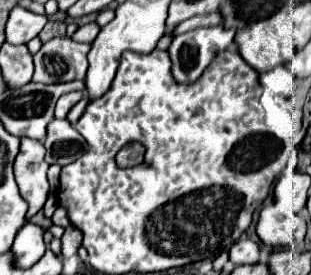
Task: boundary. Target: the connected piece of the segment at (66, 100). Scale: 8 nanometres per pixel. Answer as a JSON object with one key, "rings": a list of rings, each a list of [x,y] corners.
{"rings":[[[72,91],[72,93],[66,93],[62,95],[58,101],[56,101],[56,109],[54,109],[54,117],[56,119],[64,119],[66,113],[70,111],[70,107],[74,103],[78,103],[82,99],[82,91]]]}

